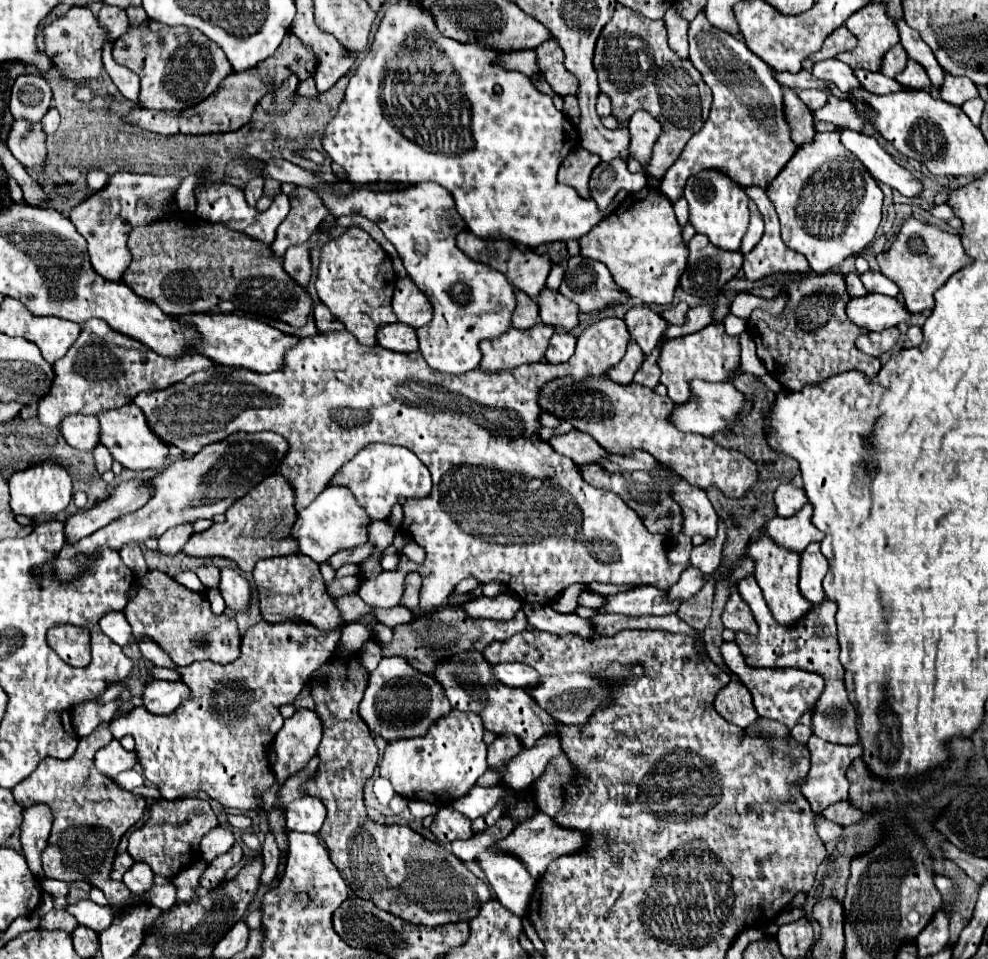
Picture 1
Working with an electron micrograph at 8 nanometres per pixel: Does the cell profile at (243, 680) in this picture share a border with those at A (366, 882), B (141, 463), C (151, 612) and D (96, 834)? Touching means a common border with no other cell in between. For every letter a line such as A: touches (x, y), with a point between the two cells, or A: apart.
A: touches (325, 662)
B: apart
C: touches (216, 662)
D: touches (110, 730)

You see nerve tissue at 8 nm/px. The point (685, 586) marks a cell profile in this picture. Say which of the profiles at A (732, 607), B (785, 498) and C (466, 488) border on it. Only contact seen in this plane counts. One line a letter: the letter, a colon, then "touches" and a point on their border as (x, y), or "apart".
A: apart
B: apart
C: touches (678, 578)

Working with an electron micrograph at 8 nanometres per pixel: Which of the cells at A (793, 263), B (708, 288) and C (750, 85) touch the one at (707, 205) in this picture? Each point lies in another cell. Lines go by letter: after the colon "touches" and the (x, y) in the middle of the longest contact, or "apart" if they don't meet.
A: touches (746, 194)
B: touches (716, 246)
C: touches (713, 170)

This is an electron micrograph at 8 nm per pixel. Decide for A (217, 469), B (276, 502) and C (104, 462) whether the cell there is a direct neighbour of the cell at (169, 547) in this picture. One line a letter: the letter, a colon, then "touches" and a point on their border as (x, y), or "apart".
A: touches (175, 526)
B: touches (187, 541)
C: apart

